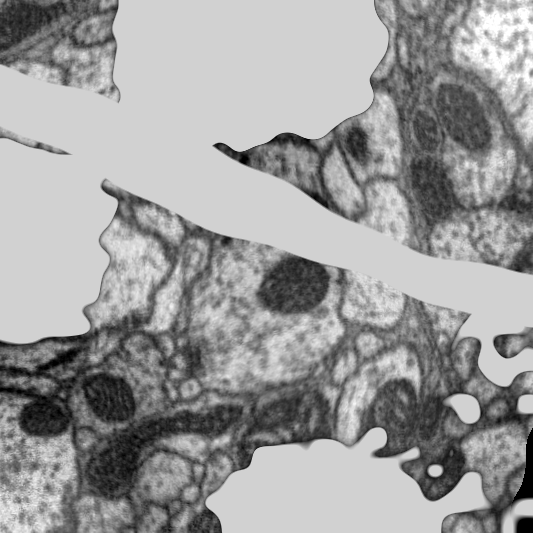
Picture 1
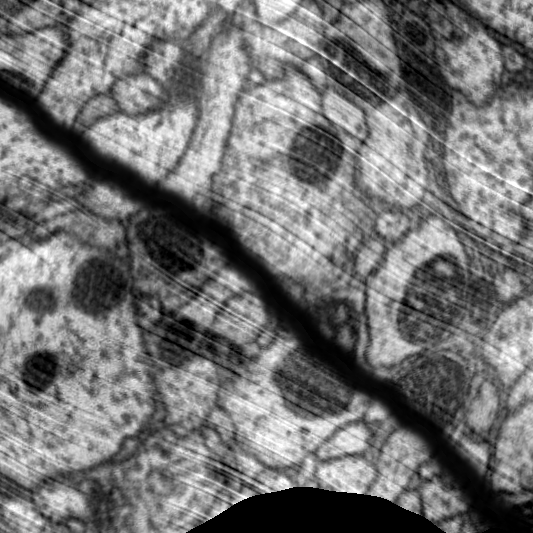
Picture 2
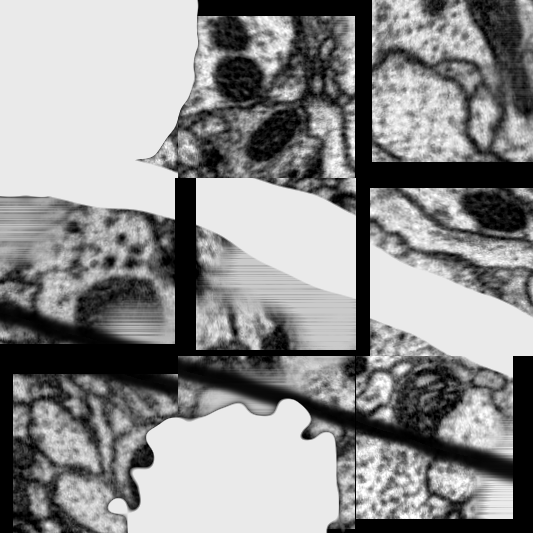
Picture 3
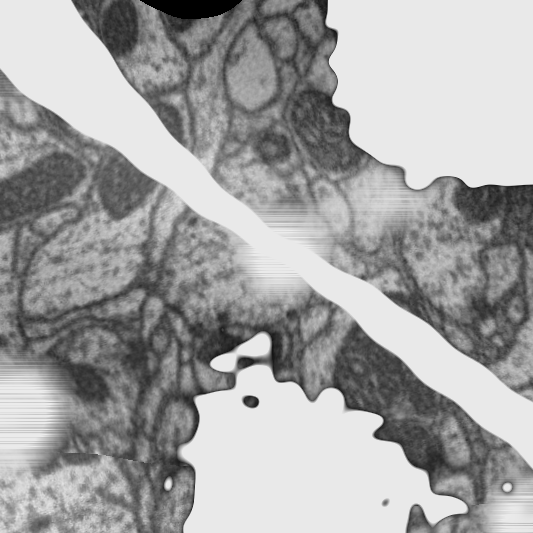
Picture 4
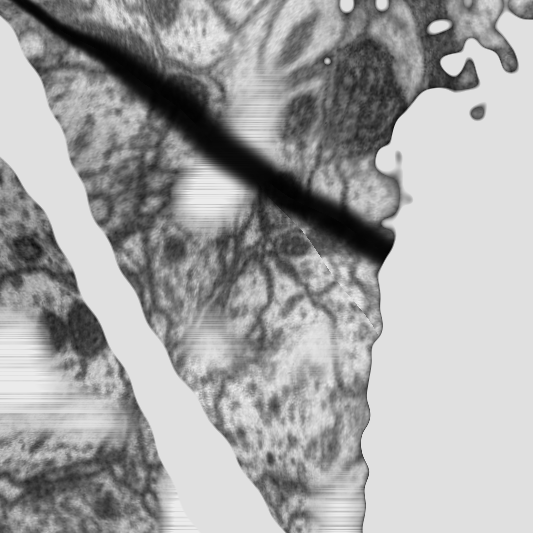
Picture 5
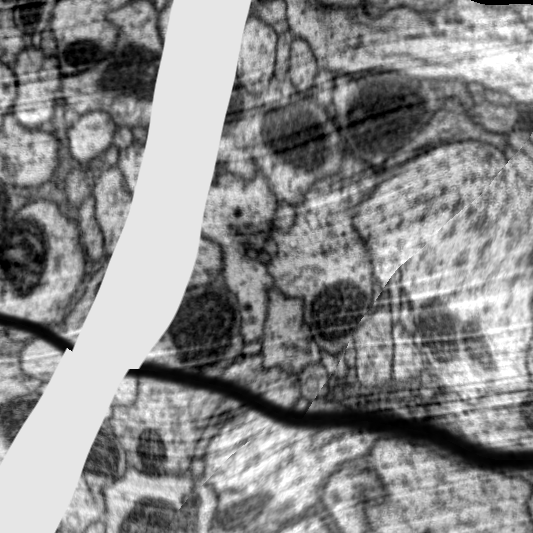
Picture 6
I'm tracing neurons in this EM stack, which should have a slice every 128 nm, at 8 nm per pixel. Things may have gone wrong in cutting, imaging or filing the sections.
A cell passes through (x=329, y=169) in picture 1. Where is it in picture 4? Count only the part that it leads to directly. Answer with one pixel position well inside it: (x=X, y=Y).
(x=332, y=204)

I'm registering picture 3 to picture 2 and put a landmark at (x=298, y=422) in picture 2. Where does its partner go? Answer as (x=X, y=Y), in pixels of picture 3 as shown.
(x=64, y=283)

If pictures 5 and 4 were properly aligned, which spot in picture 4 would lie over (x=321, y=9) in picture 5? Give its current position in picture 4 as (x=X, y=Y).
(x=262, y=61)

